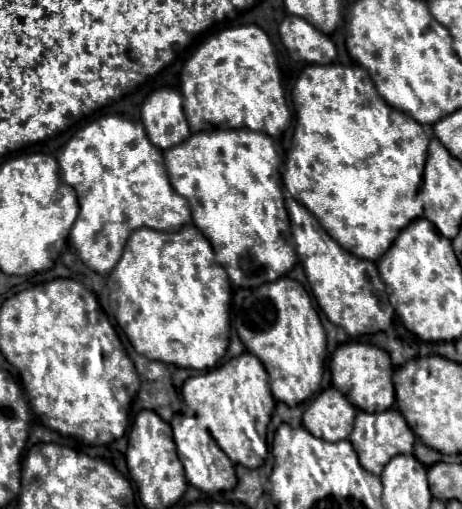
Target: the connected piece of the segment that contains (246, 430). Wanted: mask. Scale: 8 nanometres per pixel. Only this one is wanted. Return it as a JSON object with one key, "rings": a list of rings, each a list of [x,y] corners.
{"rings":[[[242,353],[216,369],[188,377],[182,385],[182,397],[196,413],[198,421],[210,431],[220,449],[228,455],[234,465],[234,473],[236,465],[244,465],[248,469],[264,465],[269,448],[263,437],[266,437],[266,427],[270,423],[276,401],[270,393],[268,373],[256,355]]]}

